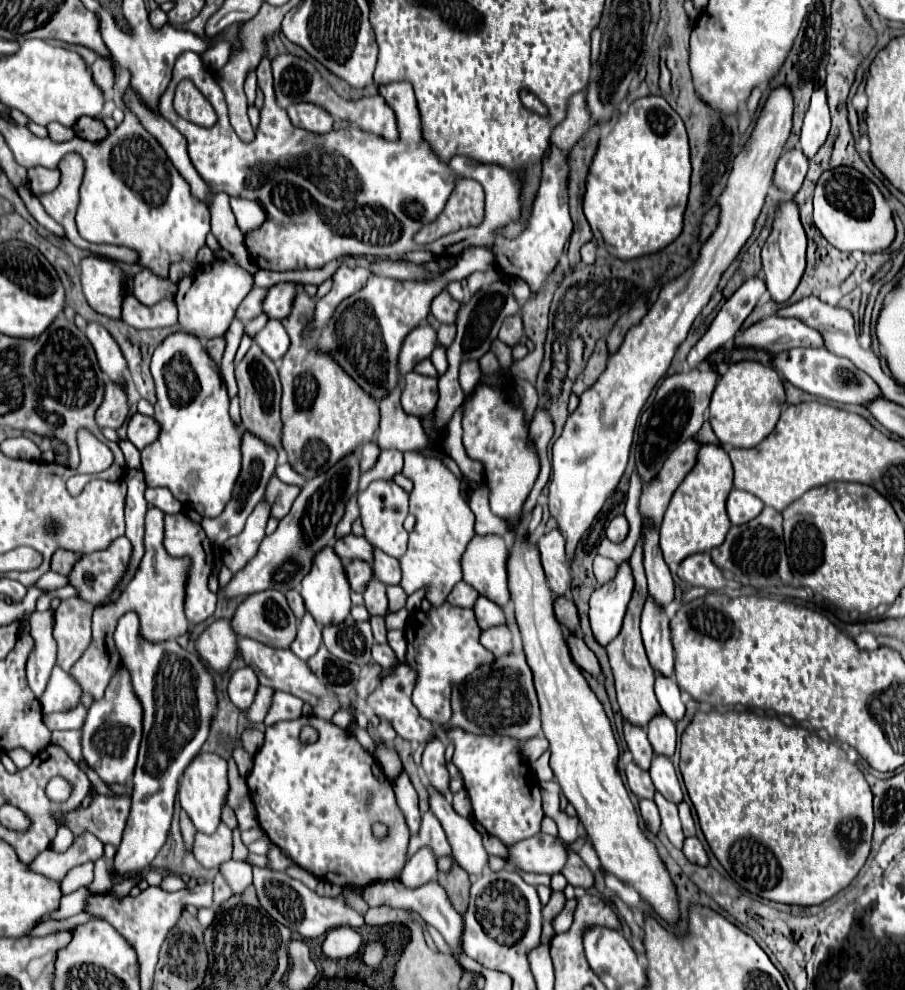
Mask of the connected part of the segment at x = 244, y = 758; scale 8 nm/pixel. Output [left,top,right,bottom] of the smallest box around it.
[232,746,252,776]

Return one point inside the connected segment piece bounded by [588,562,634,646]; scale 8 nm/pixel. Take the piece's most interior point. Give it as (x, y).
(608, 604)

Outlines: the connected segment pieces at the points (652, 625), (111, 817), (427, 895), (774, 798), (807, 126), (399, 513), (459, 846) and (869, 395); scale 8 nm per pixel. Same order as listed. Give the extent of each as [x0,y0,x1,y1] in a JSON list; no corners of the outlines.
[[642,600,674,676],[54,794,130,846],[364,880,462,954],[680,710,874,906],[800,86,830,158],[358,480,410,558],[430,792,488,876],[772,348,882,406]]

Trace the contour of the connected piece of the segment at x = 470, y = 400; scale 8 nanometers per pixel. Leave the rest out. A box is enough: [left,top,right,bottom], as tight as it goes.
[462,384,538,524]

